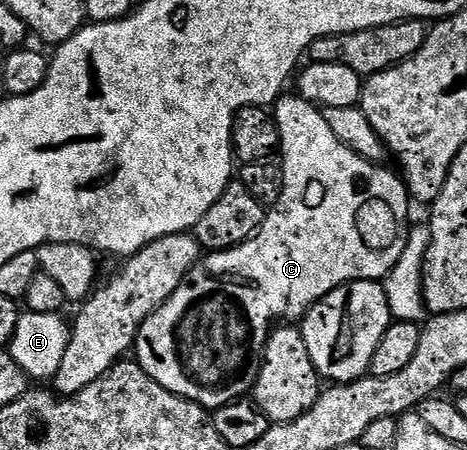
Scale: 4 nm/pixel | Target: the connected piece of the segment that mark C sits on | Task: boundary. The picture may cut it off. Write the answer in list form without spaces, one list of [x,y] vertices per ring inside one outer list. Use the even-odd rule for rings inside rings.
[[[282,96],[275,103],[275,117],[277,127],[281,133],[281,148],[279,151],[279,165],[283,170],[283,196],[279,196],[277,203],[265,215],[265,223],[259,228],[254,238],[249,238],[243,244],[239,244],[230,250],[215,250],[206,253],[201,261],[190,270],[184,282],[175,288],[175,292],[154,314],[141,326],[135,343],[135,361],[138,366],[151,376],[151,380],[158,382],[167,392],[175,396],[185,398],[188,402],[194,402],[204,406],[212,412],[229,402],[244,399],[252,391],[261,371],[262,355],[265,346],[269,342],[269,336],[278,320],[301,320],[309,313],[309,309],[323,296],[327,296],[335,288],[346,286],[349,282],[362,280],[383,280],[399,264],[399,256],[403,256],[403,248],[407,248],[411,221],[409,222],[409,206],[411,199],[409,190],[404,181],[396,173],[392,174],[381,164],[368,162],[363,156],[351,152],[335,132],[331,132],[331,124],[327,124],[324,113],[312,102],[300,96]]]

